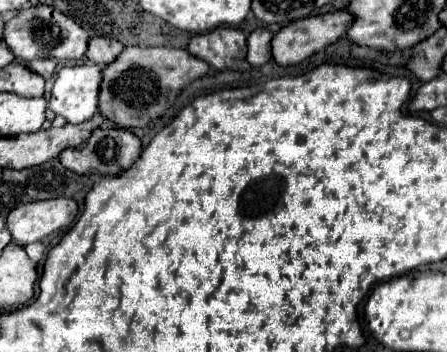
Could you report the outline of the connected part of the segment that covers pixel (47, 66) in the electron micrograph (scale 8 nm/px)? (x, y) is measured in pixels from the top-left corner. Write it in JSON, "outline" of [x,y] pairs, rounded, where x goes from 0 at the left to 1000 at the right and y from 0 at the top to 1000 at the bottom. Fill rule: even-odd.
{"outline":[[[92,165],[92,170],[69,170],[60,188],[65,188],[74,205],[92,210],[92,216],[105,227],[105,222],[114,222],[114,210],[119,210],[119,199],[123,199],[128,170],[119,170],[119,165]]]}

